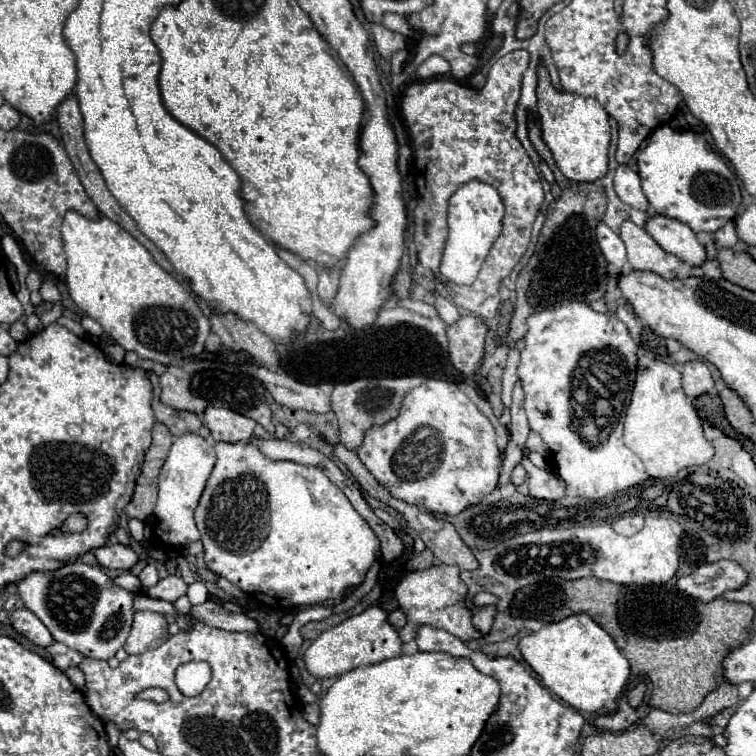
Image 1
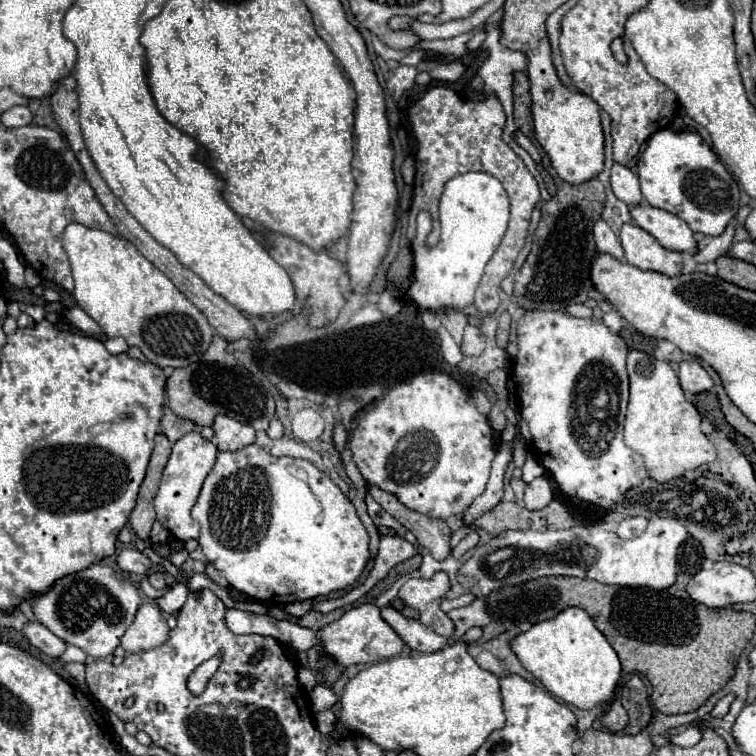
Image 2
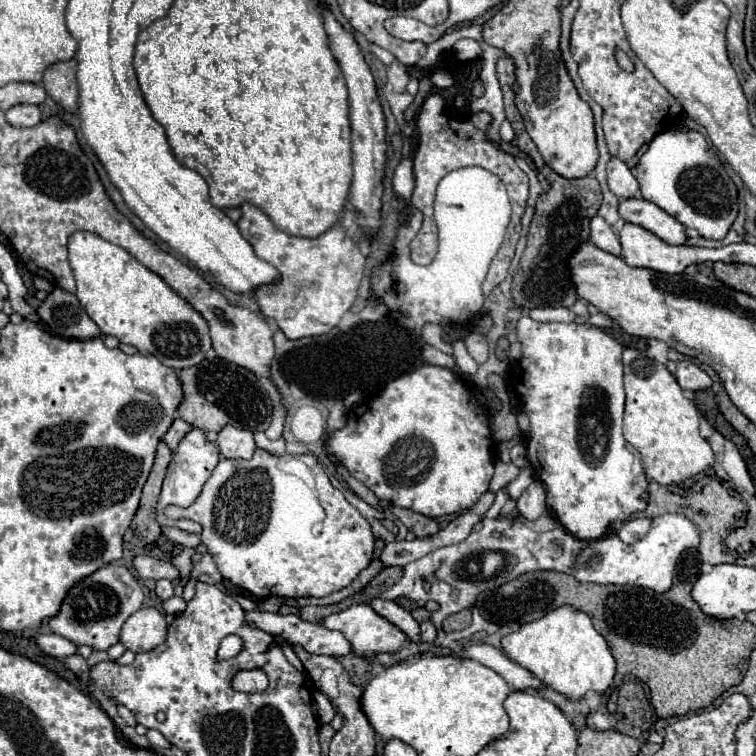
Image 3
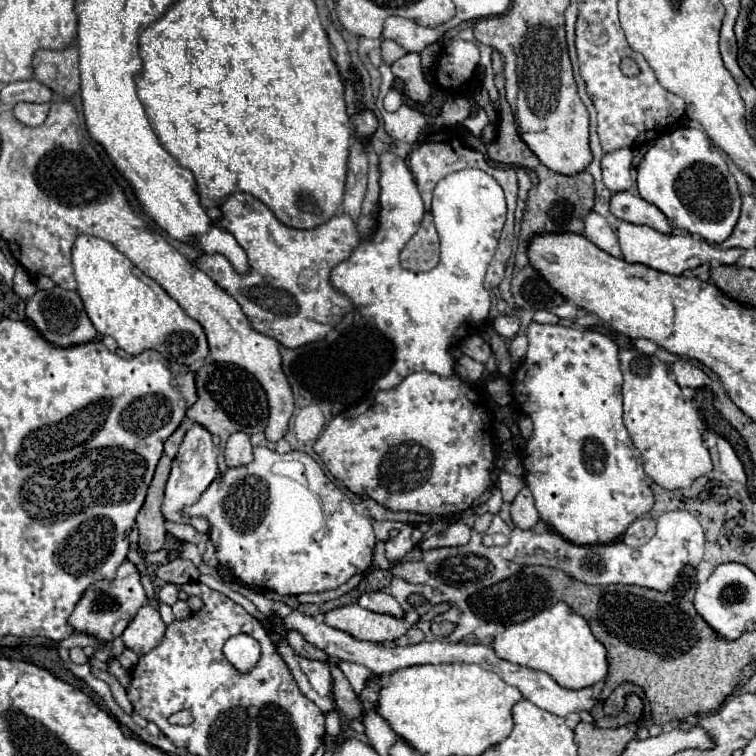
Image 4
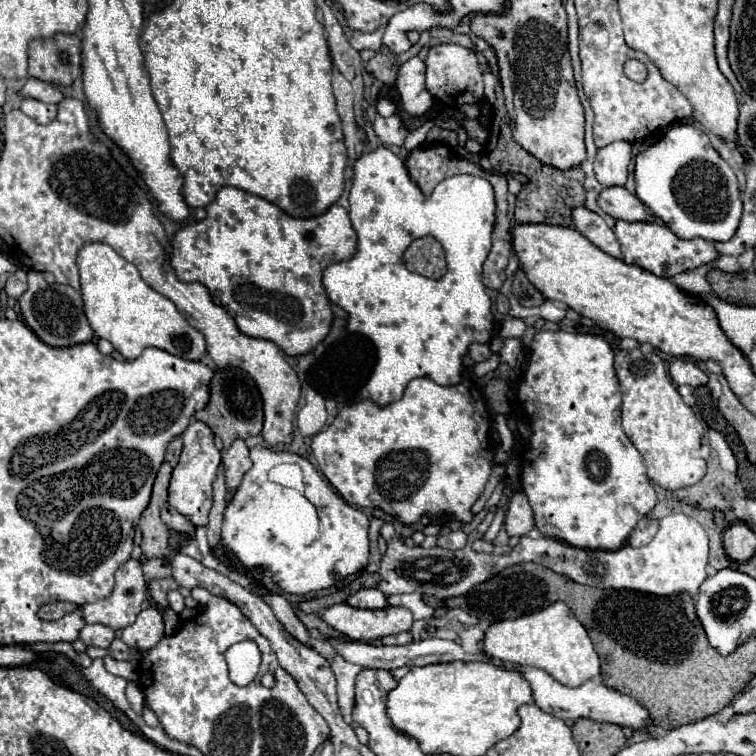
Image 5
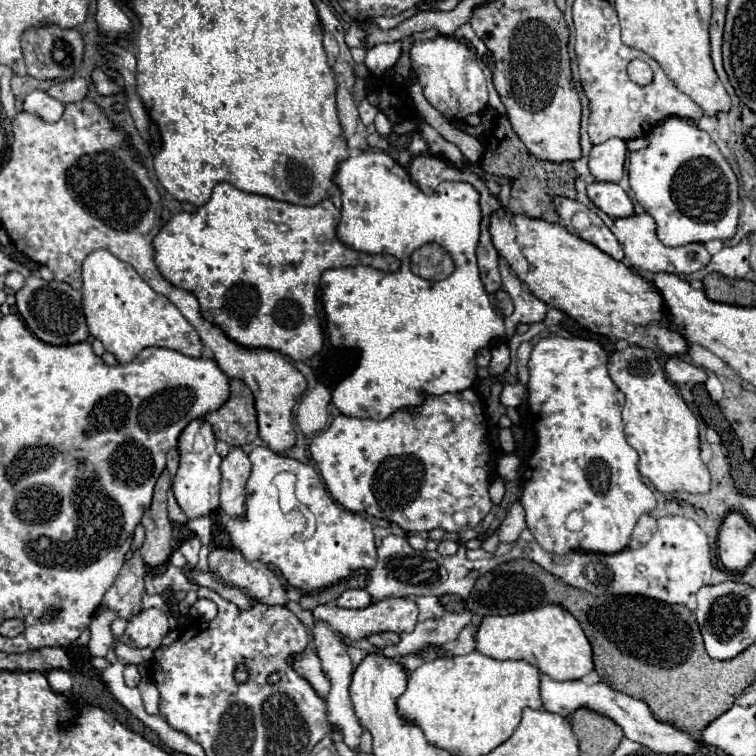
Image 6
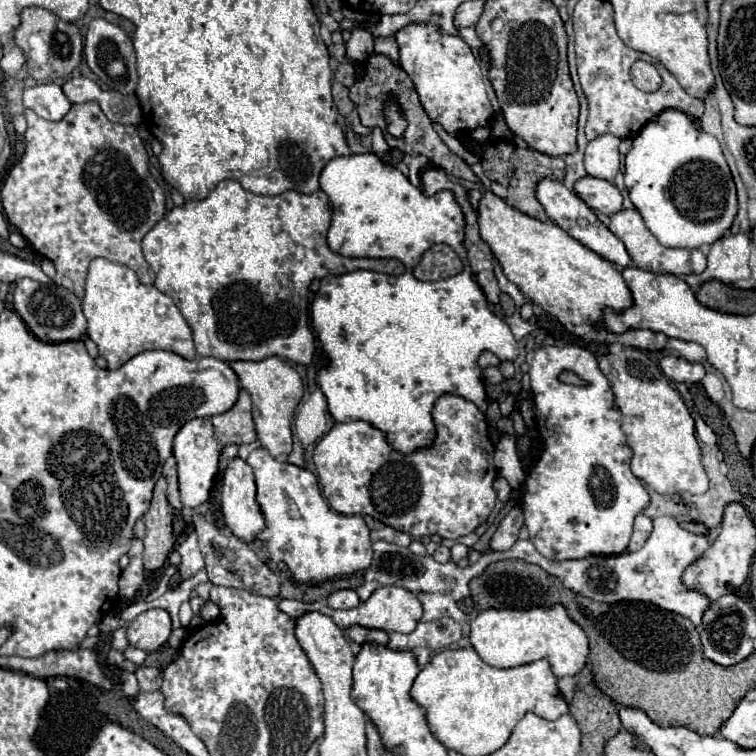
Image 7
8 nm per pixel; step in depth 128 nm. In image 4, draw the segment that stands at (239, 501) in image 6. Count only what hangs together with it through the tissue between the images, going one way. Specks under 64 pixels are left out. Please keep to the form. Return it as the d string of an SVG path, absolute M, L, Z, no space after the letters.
M236 432L228 438L226 442L226 466L228 468L238 468L244 466L248 462L252 462L252 446L250 446L250 438L244 432Z

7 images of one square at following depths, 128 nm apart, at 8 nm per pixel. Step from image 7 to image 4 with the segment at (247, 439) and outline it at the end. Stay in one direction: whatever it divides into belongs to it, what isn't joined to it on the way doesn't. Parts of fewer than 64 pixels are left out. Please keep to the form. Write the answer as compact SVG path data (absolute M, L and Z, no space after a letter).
M206 364L196 372L196 386L198 386L198 402L188 408L186 416L192 422L202 424L210 434L220 436L222 442L228 440L234 432L256 434L264 432L268 422L268 404L266 394L260 382L246 370L234 364Z

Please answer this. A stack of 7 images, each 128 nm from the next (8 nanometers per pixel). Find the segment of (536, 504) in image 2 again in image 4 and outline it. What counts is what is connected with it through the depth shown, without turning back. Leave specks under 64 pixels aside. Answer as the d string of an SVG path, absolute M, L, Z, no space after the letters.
M520 490L518 496L514 498L512 506L510 506L510 516L516 528L520 530L530 530L534 528L534 524L540 520L536 506L534 506L534 496L530 490Z

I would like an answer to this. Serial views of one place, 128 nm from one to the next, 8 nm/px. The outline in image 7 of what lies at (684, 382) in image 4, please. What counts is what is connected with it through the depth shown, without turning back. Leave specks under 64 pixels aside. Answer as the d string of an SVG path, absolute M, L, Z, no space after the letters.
M664 356L660 360L664 376L672 382L700 382L704 378L704 366L698 362L688 362L678 356Z

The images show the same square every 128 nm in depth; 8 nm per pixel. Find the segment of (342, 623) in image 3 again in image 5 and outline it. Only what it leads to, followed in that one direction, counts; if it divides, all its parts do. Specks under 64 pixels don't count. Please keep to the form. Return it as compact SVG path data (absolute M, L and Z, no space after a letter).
M336 604L324 610L322 620L340 634L366 642L388 634L408 632L412 628L412 612L404 606L388 606L380 610L360 610L348 604Z

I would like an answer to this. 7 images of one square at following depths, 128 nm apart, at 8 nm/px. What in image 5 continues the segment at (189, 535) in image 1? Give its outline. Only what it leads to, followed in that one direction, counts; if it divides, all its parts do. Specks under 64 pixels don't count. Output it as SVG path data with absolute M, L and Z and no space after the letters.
M200 420L190 422L190 426L182 434L182 440L184 440L184 448L180 454L180 462L172 472L168 504L176 508L180 514L184 514L194 526L204 526L208 524L208 512L212 508L212 482L216 480L218 474L220 452L214 446L212 430Z

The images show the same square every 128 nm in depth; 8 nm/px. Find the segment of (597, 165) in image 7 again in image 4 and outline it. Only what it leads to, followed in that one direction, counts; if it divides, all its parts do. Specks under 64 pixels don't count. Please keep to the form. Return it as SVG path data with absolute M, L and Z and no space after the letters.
M618 148L616 152L606 152L602 156L602 180L610 192L630 190L632 186L630 164L632 164L630 148Z

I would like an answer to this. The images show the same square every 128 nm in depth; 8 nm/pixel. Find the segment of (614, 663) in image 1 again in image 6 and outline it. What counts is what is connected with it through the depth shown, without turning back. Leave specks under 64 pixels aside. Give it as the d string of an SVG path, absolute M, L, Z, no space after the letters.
M548 604L542 608L534 608L520 614L508 614L508 616L486 616L476 632L476 650L484 656L490 656L494 660L526 660L540 668L542 674L550 676L552 680L580 680L586 676L594 664L592 664L592 646L582 632L578 620L558 604Z

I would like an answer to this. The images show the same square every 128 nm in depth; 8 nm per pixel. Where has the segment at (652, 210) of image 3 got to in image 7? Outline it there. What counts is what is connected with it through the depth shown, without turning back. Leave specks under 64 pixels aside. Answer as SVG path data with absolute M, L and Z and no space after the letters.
M584 176L574 184L576 194L596 212L602 212L606 216L618 212L622 208L622 194L616 186L612 186L608 180Z

